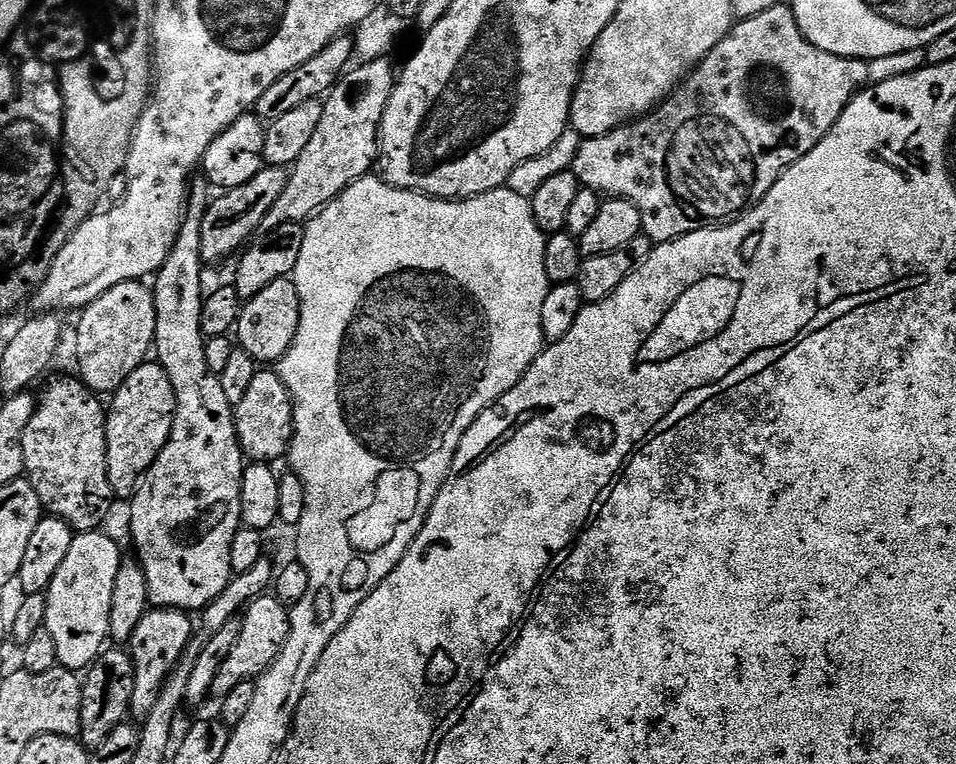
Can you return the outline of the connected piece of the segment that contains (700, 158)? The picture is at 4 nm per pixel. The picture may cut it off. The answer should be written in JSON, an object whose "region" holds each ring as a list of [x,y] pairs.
{"region":[[[777,2],[770,10],[762,10],[762,14],[745,16],[739,22],[733,23],[726,38],[722,38],[718,46],[714,46],[714,50],[706,54],[706,58],[701,60],[697,68],[688,75],[687,80],[660,107],[653,108],[648,115],[638,120],[623,124],[621,128],[615,128],[613,132],[581,139],[580,149],[570,171],[578,178],[581,186],[600,193],[601,197],[634,202],[634,206],[638,206],[642,214],[643,235],[652,239],[653,245],[677,240],[680,236],[703,228],[715,228],[718,222],[731,221],[757,204],[768,193],[770,186],[778,182],[778,178],[785,170],[794,166],[794,162],[798,162],[806,154],[810,154],[810,150],[814,150],[818,142],[822,142],[822,138],[836,125],[838,118],[844,113],[849,102],[855,98],[856,93],[869,83],[868,63],[867,60],[857,60],[855,56],[830,54],[811,44],[802,34],[791,7],[787,3]]]}

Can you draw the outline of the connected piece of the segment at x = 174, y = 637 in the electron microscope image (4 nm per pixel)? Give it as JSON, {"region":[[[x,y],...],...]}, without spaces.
{"region":[[[152,608],[144,613],[138,630],[134,630],[130,641],[130,651],[134,662],[134,694],[130,716],[133,721],[142,722],[154,710],[162,686],[169,674],[176,669],[176,663],[190,647],[192,619],[189,613],[178,608]]]}

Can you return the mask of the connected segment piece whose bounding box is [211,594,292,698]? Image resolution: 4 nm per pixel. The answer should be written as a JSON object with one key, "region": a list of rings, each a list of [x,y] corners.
{"region":[[[265,594],[256,600],[251,600],[242,612],[238,642],[234,642],[234,650],[230,650],[226,662],[222,662],[222,670],[214,674],[211,695],[223,698],[226,694],[230,694],[230,690],[234,690],[234,686],[259,678],[286,646],[291,625],[292,617],[289,609],[282,601],[277,600],[275,595]]]}

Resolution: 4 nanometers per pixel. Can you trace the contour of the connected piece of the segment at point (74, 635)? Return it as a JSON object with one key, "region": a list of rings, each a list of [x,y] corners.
{"region":[[[93,530],[73,535],[70,554],[66,554],[62,566],[58,566],[58,574],[54,574],[46,589],[48,605],[44,627],[47,628],[50,638],[54,638],[54,646],[58,646],[58,664],[62,668],[87,669],[105,651],[110,640],[110,601],[114,598],[114,578],[118,578],[122,553],[119,546],[102,533],[103,531]]]}

